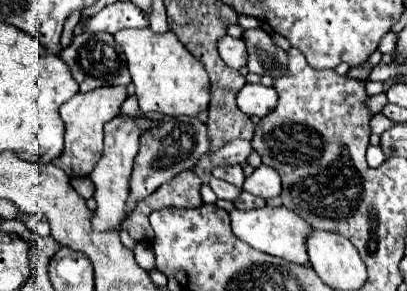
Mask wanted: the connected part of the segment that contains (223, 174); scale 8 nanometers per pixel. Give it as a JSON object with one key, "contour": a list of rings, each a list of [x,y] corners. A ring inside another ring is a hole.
{"contour":[[[214,167],[212,171],[218,171],[218,179],[224,179],[236,187],[242,187],[244,183],[244,173],[242,173],[242,167]]]}

